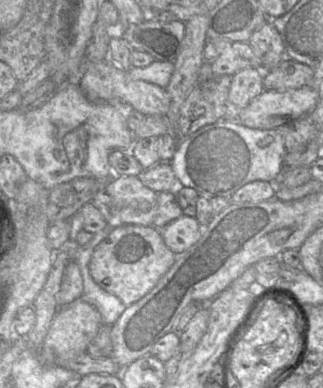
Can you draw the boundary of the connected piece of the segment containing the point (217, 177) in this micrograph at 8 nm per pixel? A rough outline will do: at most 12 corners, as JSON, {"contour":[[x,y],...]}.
{"contour":[[221,118],[180,139],[179,185],[208,200],[273,182],[283,128]]}

